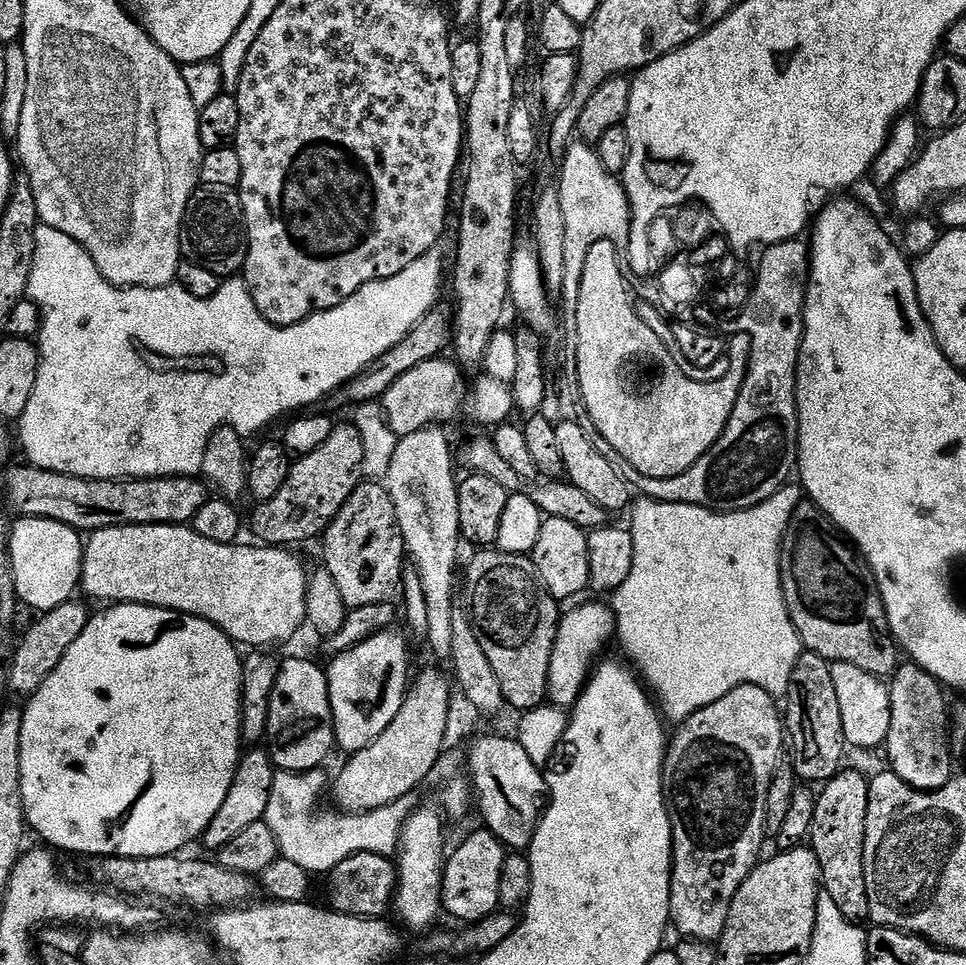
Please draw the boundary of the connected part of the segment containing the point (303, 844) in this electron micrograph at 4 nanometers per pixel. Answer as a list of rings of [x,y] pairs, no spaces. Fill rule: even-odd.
[[[277,771],[274,784],[270,786],[270,802],[266,806],[264,823],[270,826],[274,838],[280,847],[280,856],[283,859],[295,862],[302,866],[309,874],[327,874],[335,870],[338,862],[350,858],[359,852],[373,852],[379,856],[391,857],[400,845],[400,831],[408,818],[410,811],[407,799],[399,800],[393,804],[382,806],[373,812],[361,812],[353,814],[343,810],[331,810],[323,812],[320,809],[320,795],[325,795],[326,780],[324,784],[323,771],[314,772],[282,772]]]

